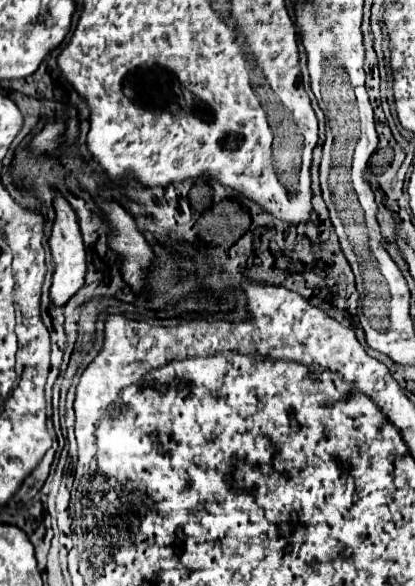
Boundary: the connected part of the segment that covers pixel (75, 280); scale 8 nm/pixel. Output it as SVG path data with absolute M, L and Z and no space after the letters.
M58 193L54 199L54 209L56 209L56 221L52 227L52 237L50 237L50 249L54 257L54 275L52 275L52 287L50 287L50 301L54 307L64 307L70 297L84 285L84 275L86 275L86 249L82 241L82 233L76 221L76 215L68 201Z

